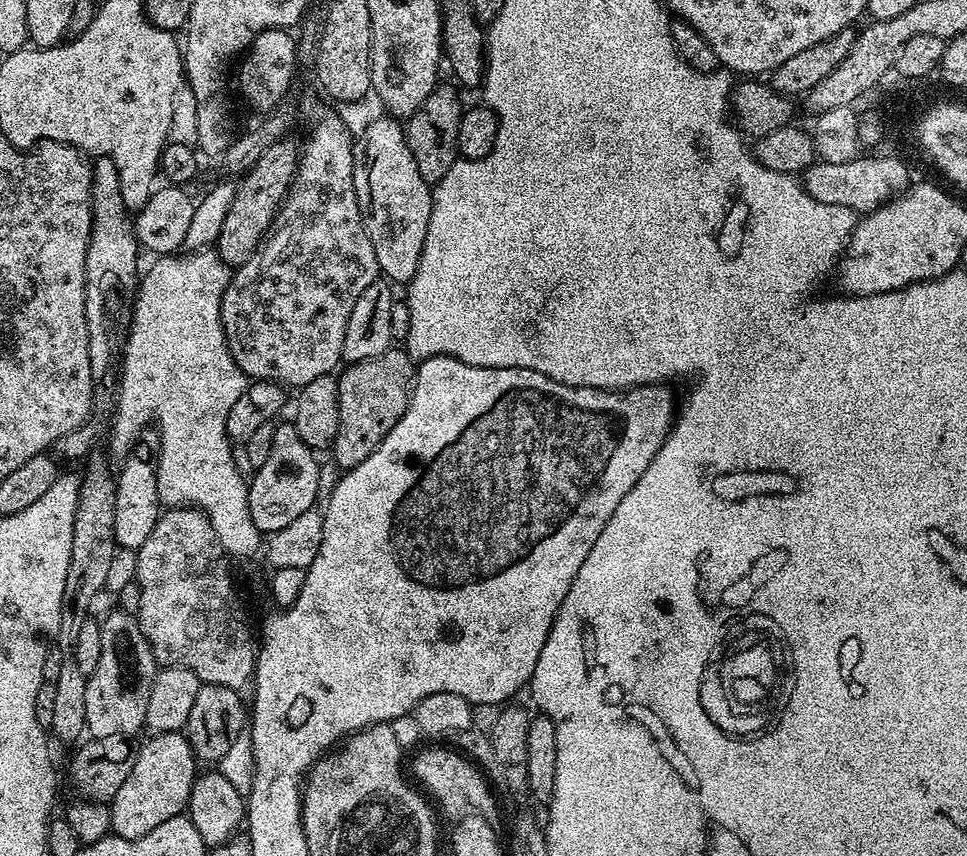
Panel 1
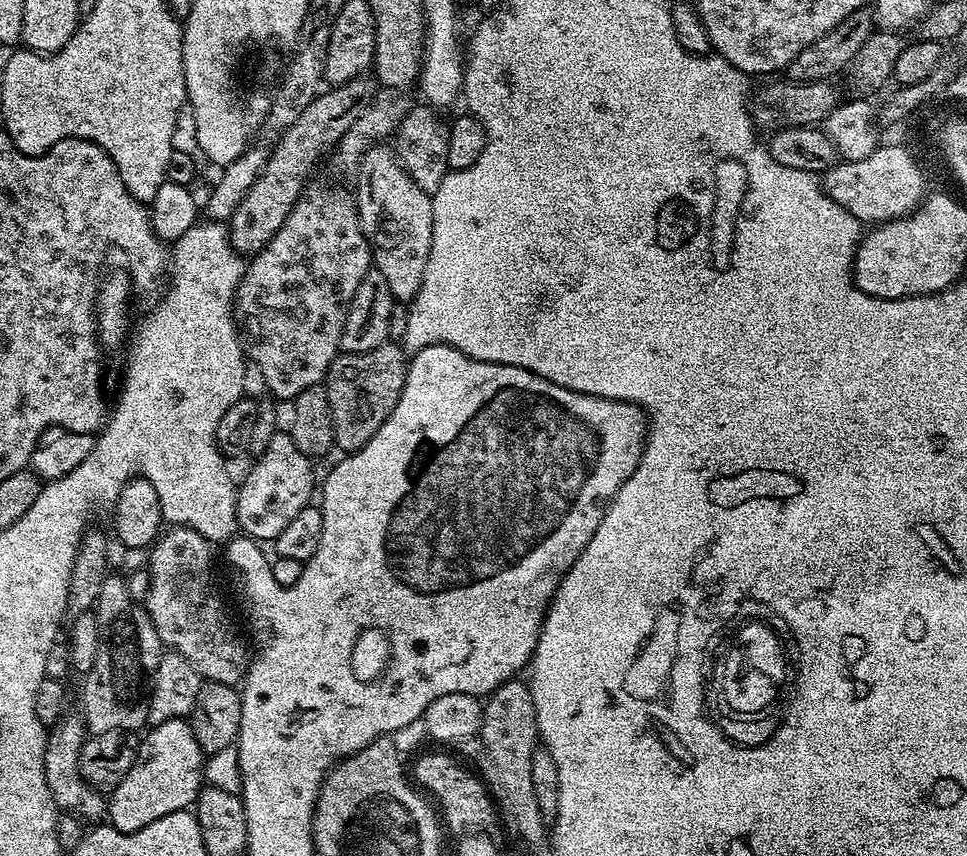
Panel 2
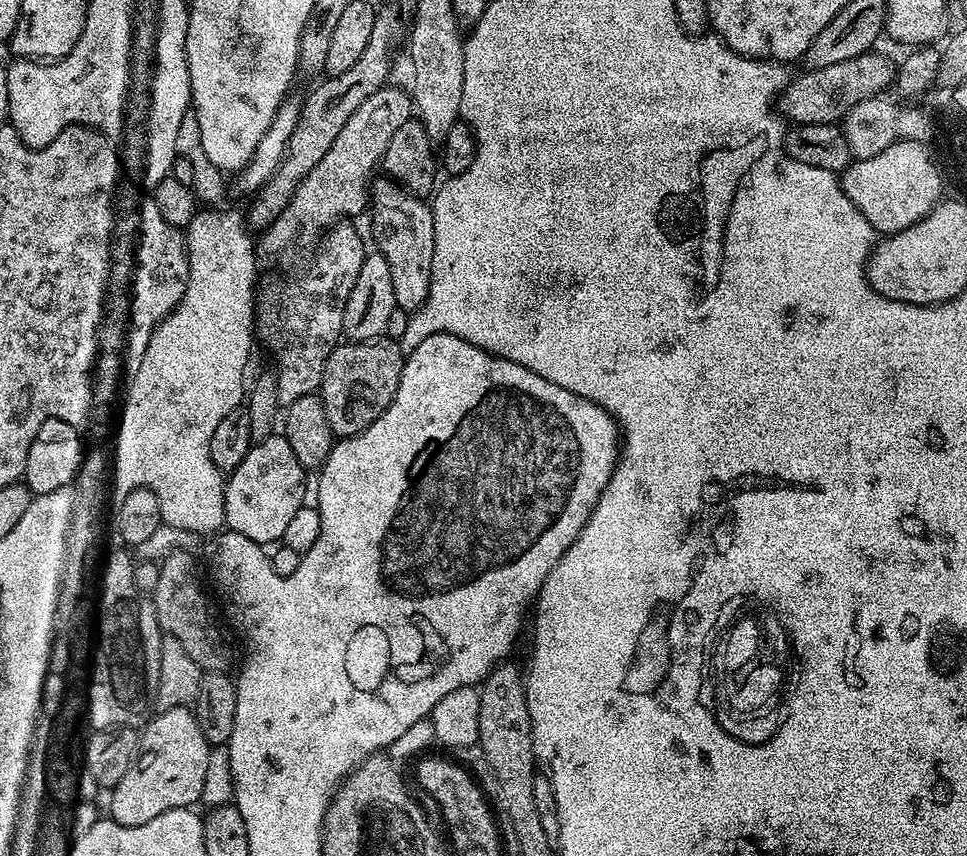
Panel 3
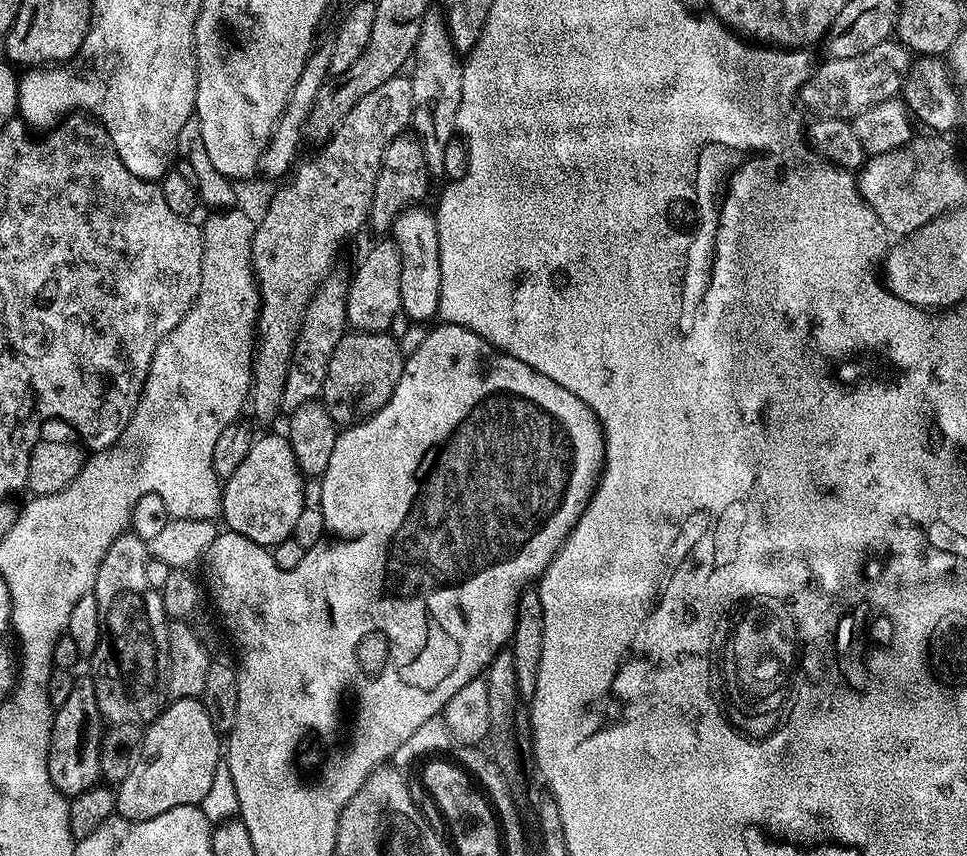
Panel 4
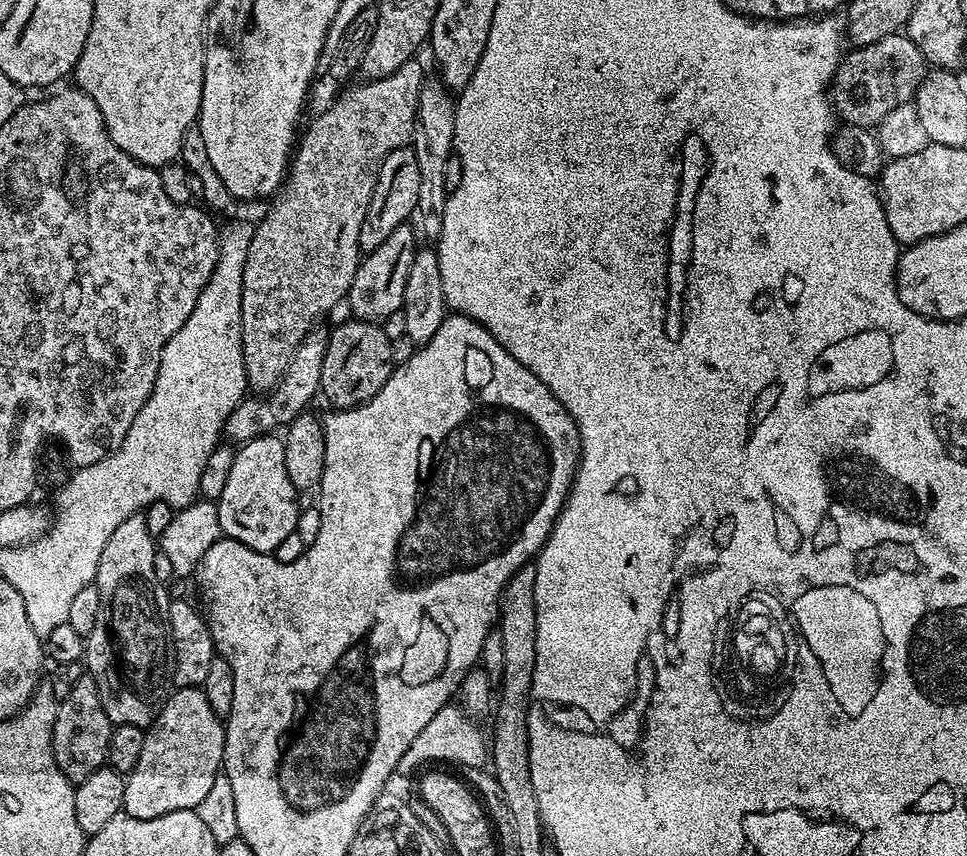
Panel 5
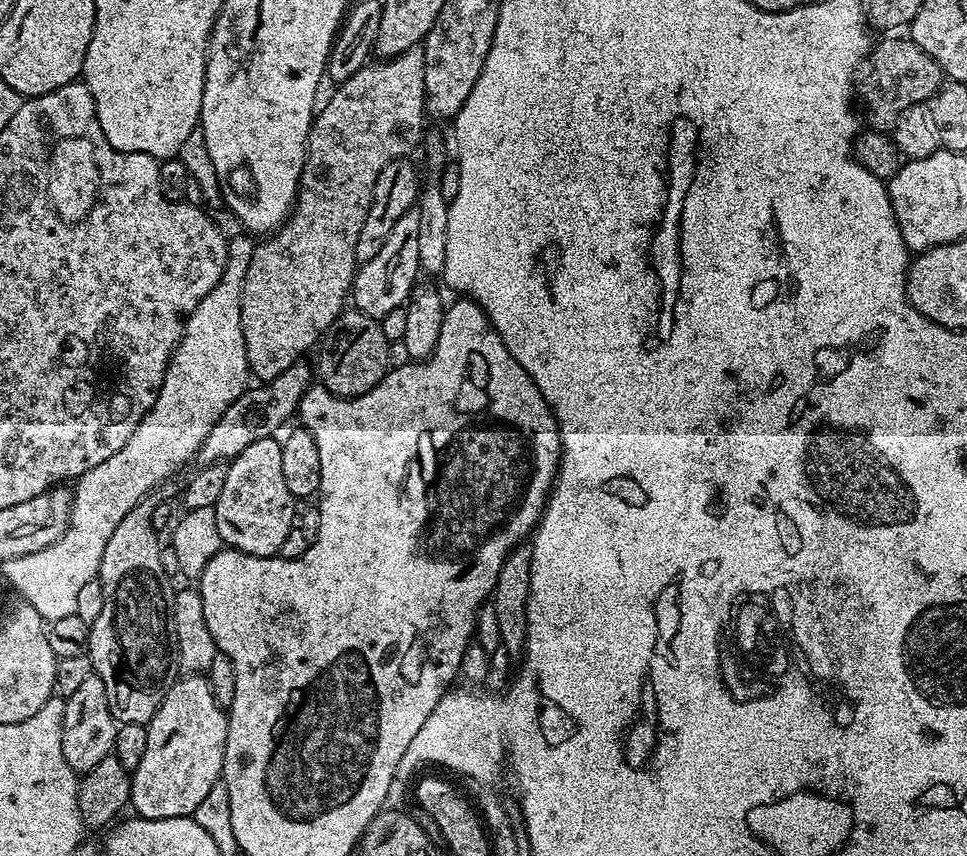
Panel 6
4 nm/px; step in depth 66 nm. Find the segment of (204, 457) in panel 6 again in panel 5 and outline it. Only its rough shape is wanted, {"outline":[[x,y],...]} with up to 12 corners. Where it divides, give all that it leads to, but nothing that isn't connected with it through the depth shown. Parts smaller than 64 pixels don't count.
{"outline":[[317,326],[263,398],[245,398],[223,435],[247,444],[305,415],[320,392],[328,332]]}

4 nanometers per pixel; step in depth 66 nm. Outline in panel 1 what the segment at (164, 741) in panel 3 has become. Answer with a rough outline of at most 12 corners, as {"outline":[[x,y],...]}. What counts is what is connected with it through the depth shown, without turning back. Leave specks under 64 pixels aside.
{"outline":[[184,732],[148,736],[110,801],[142,838],[187,809],[198,761]]}

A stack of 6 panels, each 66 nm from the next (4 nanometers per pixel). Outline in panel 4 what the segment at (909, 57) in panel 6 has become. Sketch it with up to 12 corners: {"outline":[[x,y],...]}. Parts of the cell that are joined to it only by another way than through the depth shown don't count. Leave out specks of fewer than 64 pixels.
{"outline":[[895,39],[825,59],[798,93],[812,116],[853,121],[901,95]]}

